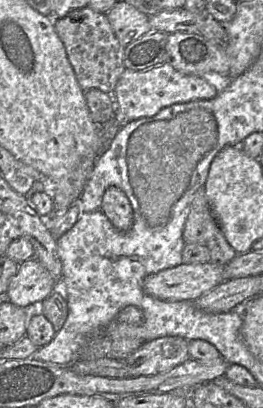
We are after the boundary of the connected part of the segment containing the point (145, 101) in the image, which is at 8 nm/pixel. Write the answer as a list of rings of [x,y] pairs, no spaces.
[[[166,62],[145,71],[125,68],[113,92],[115,118],[121,124],[126,124],[143,117],[152,117],[164,107],[176,103],[212,99],[217,93],[203,76],[181,73]]]

